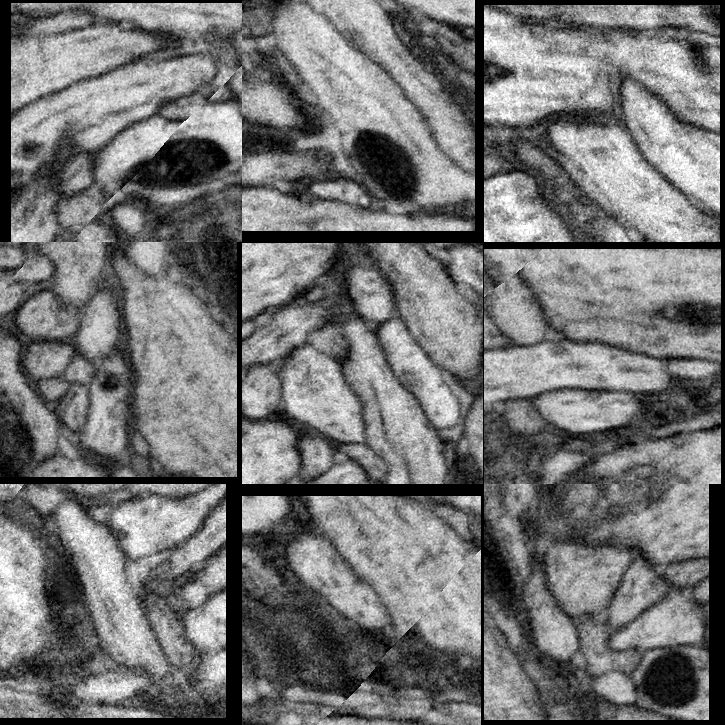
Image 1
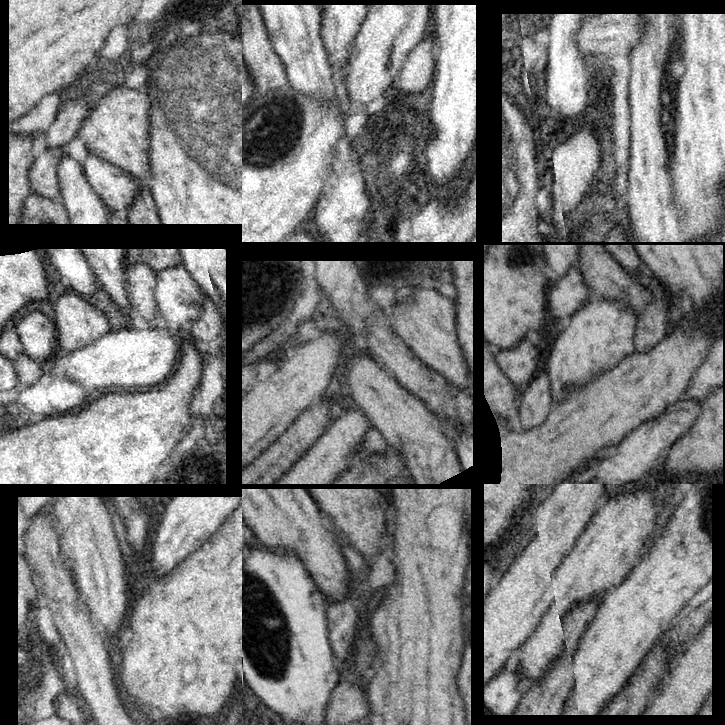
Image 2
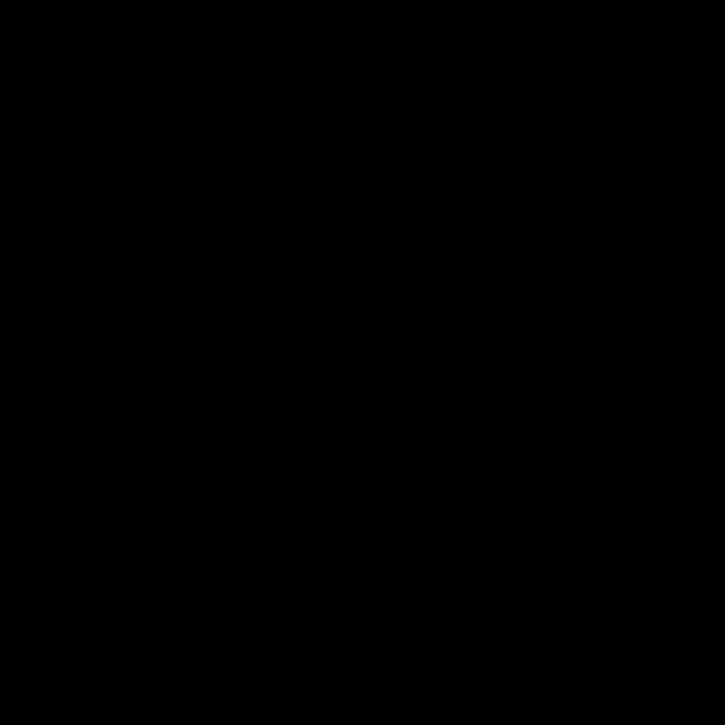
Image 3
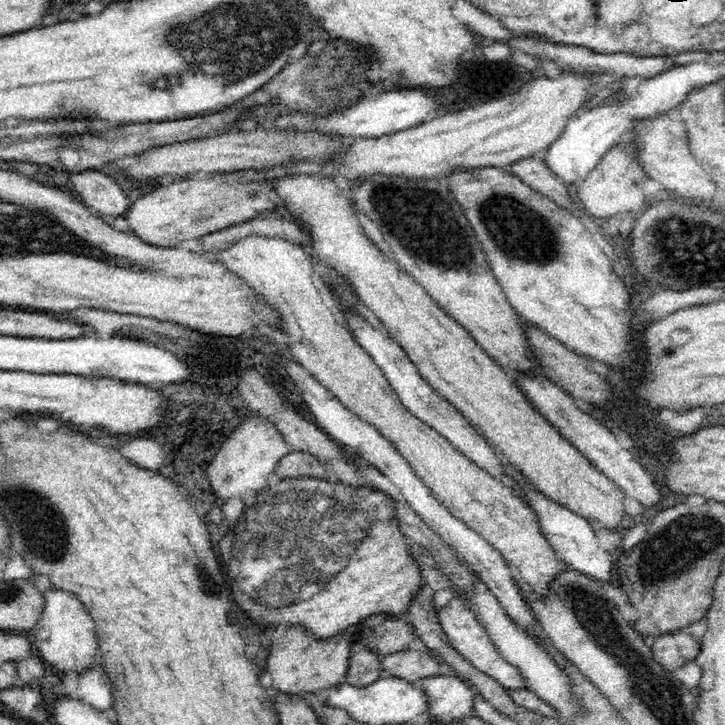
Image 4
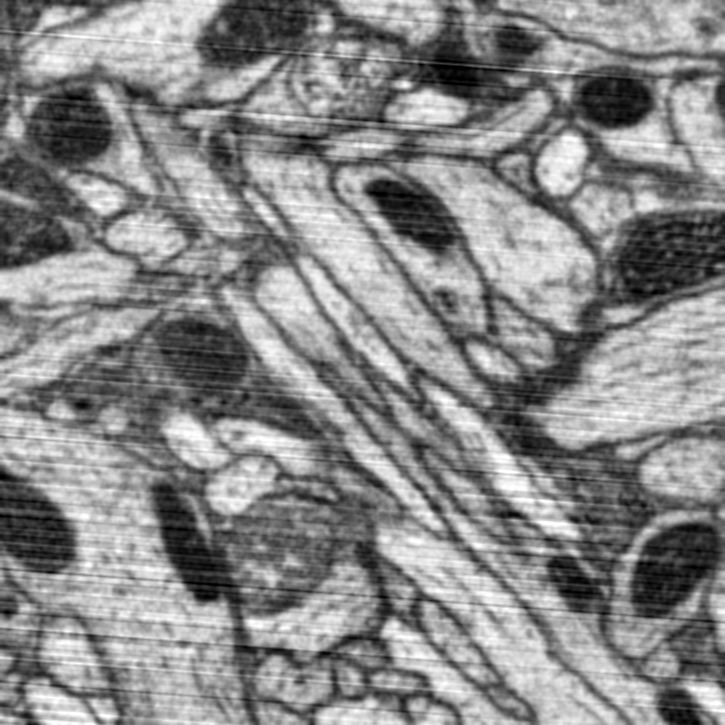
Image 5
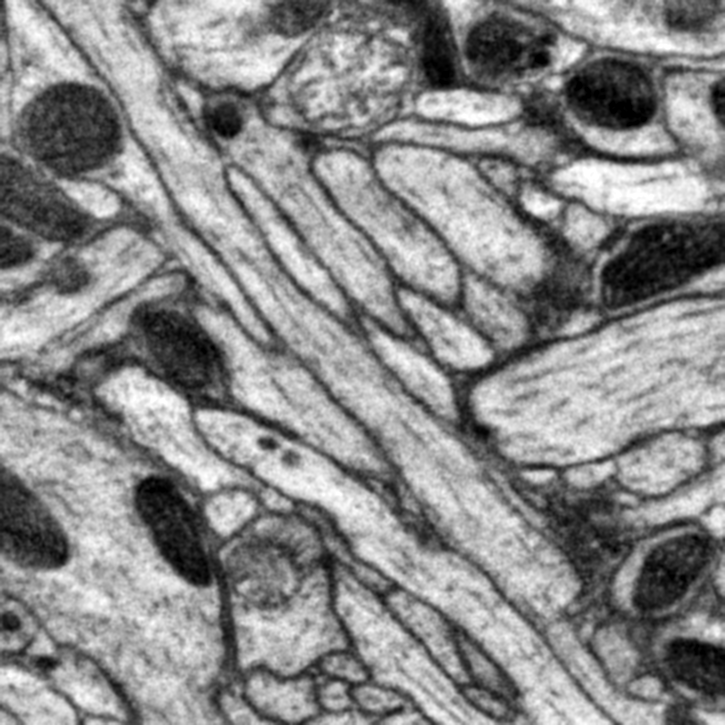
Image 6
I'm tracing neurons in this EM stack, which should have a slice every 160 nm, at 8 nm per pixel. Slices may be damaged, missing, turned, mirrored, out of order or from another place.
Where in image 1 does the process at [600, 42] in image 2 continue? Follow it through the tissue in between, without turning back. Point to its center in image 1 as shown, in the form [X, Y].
[508, 298]

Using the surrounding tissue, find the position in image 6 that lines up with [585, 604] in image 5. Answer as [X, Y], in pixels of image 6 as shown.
[585, 604]

